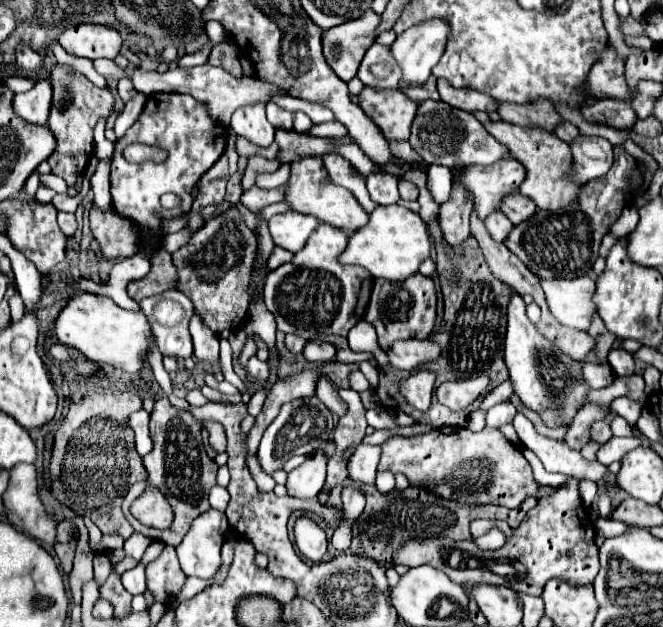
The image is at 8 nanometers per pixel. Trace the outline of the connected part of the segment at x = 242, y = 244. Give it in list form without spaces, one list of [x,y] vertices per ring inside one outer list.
[[[235,209],[205,221],[205,225],[191,237],[191,241],[173,253],[177,269],[177,289],[185,293],[201,321],[215,333],[225,329],[235,331],[247,319],[247,285],[255,259],[257,239],[255,233],[243,223]]]

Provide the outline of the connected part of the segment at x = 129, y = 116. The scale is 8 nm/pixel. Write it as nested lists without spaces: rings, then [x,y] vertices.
[[[137,93],[131,101],[127,101],[127,103],[125,103],[125,109],[123,109],[123,113],[117,117],[115,127],[113,127],[113,131],[115,131],[117,139],[119,139],[119,137],[123,137],[123,135],[125,135],[125,131],[127,131],[127,129],[137,121],[137,117],[139,117],[139,115],[141,115],[141,111],[143,111],[145,99],[147,99],[147,95],[145,95],[145,93]]]

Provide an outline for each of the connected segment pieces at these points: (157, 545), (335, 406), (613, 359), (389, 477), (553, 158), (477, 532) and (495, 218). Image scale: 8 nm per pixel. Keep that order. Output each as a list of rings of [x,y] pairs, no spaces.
[[[154,540],[151,545],[146,549],[141,562],[146,566],[151,561],[155,560],[163,551],[165,543],[162,541]]]
[[[327,377],[317,379],[317,387],[315,387],[315,395],[321,399],[321,403],[325,403],[325,407],[329,407],[329,411],[343,415],[347,411],[347,405],[343,403],[343,399],[337,395],[337,387],[333,383],[329,383]]]
[[[611,349],[609,351],[609,365],[613,367],[617,377],[629,377],[635,371],[635,361],[633,355],[627,353],[625,349]]]
[[[379,471],[377,473],[377,477],[375,477],[375,485],[377,485],[377,489],[381,489],[381,491],[391,491],[393,487],[395,487],[395,479],[393,479],[393,473],[387,473],[387,471]]]
[[[487,121],[483,125],[499,143],[503,143],[509,149],[513,159],[523,163],[527,175],[519,187],[521,195],[533,199],[539,209],[547,209],[547,211],[557,211],[577,199],[579,185],[567,179],[571,167],[571,151],[569,145],[561,141],[555,133],[549,133],[541,127],[521,127],[507,121]]]
[[[477,519],[477,521],[473,521],[471,523],[471,535],[473,535],[473,539],[477,539],[477,537],[481,537],[481,535],[485,535],[489,529],[493,529],[493,527],[499,527],[499,529],[503,529],[505,533],[509,531],[511,533],[511,527],[507,527],[507,523],[503,523],[503,521],[487,521],[487,519]]]
[[[493,211],[487,219],[485,219],[485,227],[489,231],[489,235],[495,239],[495,241],[503,241],[509,231],[513,229],[513,223],[501,213],[501,211]]]

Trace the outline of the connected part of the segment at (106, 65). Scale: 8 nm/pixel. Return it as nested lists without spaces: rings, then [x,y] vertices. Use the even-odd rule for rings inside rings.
[[[97,59],[93,61],[93,65],[95,65],[95,71],[101,73],[107,81],[119,81],[121,77],[125,77],[125,69],[119,69],[117,63],[111,59]]]

